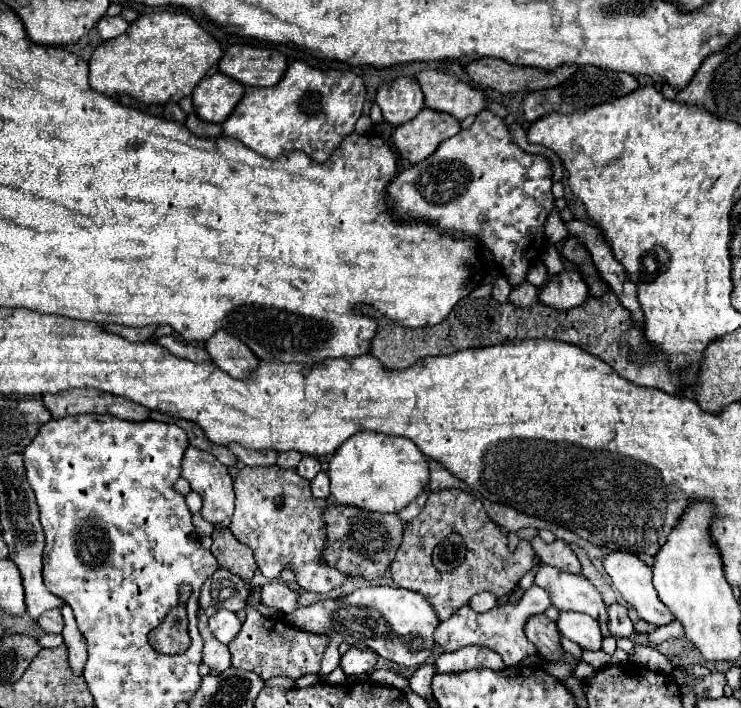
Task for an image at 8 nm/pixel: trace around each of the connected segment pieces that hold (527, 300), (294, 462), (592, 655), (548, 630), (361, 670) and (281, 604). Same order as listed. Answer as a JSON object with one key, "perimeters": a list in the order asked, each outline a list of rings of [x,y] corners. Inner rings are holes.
{"perimeters":[[[[524,282],[520,286],[514,286],[510,292],[510,302],[516,306],[528,306],[534,304],[538,298],[538,286],[532,286],[530,282]]],[[[282,452],[280,456],[278,456],[278,466],[280,468],[296,468],[298,466],[298,462],[302,460],[302,454],[300,452]]],[[[583,650],[582,660],[588,664],[592,664],[596,671],[601,670],[607,664],[612,664],[611,655],[605,653],[603,650],[596,652]]],[[[536,614],[526,624],[526,638],[536,646],[536,654],[544,662],[558,662],[564,656],[560,646],[560,632],[546,614]]],[[[350,648],[342,658],[340,658],[340,668],[344,670],[346,676],[356,676],[356,674],[366,674],[374,670],[376,664],[376,654],[372,650],[360,650],[360,648]]],[[[268,582],[262,586],[262,602],[284,614],[290,614],[298,608],[298,598],[300,592],[284,582]]]]}

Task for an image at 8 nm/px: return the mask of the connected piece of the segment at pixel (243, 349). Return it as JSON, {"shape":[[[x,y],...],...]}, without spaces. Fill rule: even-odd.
{"shape":[[[218,330],[206,342],[206,350],[214,364],[220,370],[228,372],[232,378],[244,378],[246,372],[250,372],[258,364],[258,358],[254,358],[252,350],[238,338],[230,336],[226,330]]]}

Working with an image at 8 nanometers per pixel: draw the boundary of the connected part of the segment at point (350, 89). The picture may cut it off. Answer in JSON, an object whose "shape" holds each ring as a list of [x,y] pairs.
{"shape":[[[296,60],[278,84],[270,88],[246,88],[244,98],[222,122],[222,134],[270,160],[298,150],[322,164],[334,148],[354,132],[354,124],[362,116],[364,100],[366,88],[354,72],[320,70]]]}

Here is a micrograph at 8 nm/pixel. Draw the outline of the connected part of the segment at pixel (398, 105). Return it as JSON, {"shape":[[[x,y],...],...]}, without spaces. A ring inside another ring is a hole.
{"shape":[[[398,78],[378,90],[376,104],[382,110],[384,122],[390,126],[400,126],[412,120],[424,108],[424,94],[416,80]]]}

